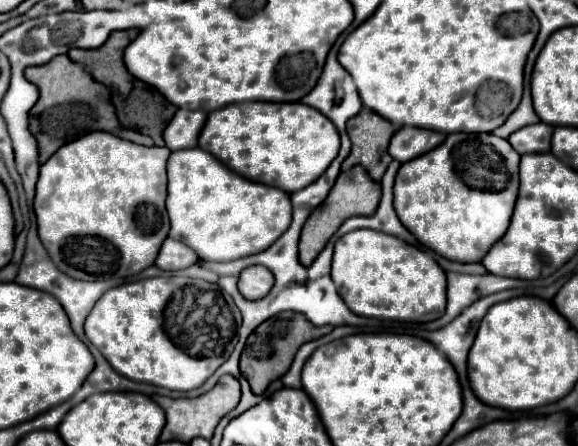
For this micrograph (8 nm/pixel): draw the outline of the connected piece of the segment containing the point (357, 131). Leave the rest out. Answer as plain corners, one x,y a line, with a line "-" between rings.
364,107
356,117
348,119
346,131
352,141
352,151
348,155
350,163
366,165
370,177
380,181
392,157
386,153
390,137
398,129
394,123
388,123
384,117

